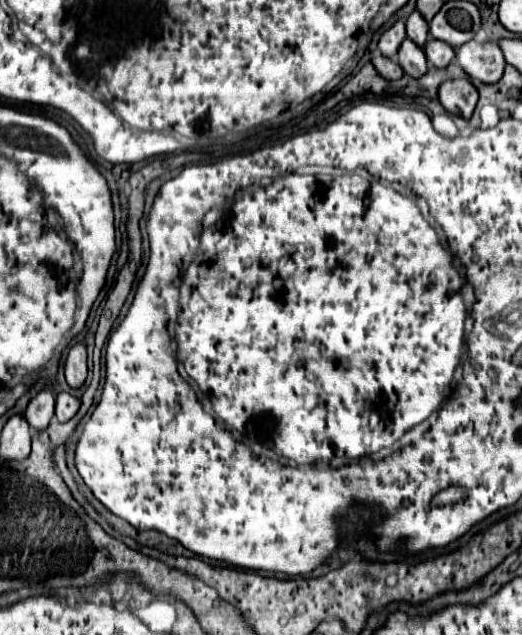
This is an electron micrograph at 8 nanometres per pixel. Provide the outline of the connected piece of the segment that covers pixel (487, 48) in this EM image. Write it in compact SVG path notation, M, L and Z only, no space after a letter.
M468 41L456 49L456 63L474 79L496 83L504 73L504 57L496 43Z

